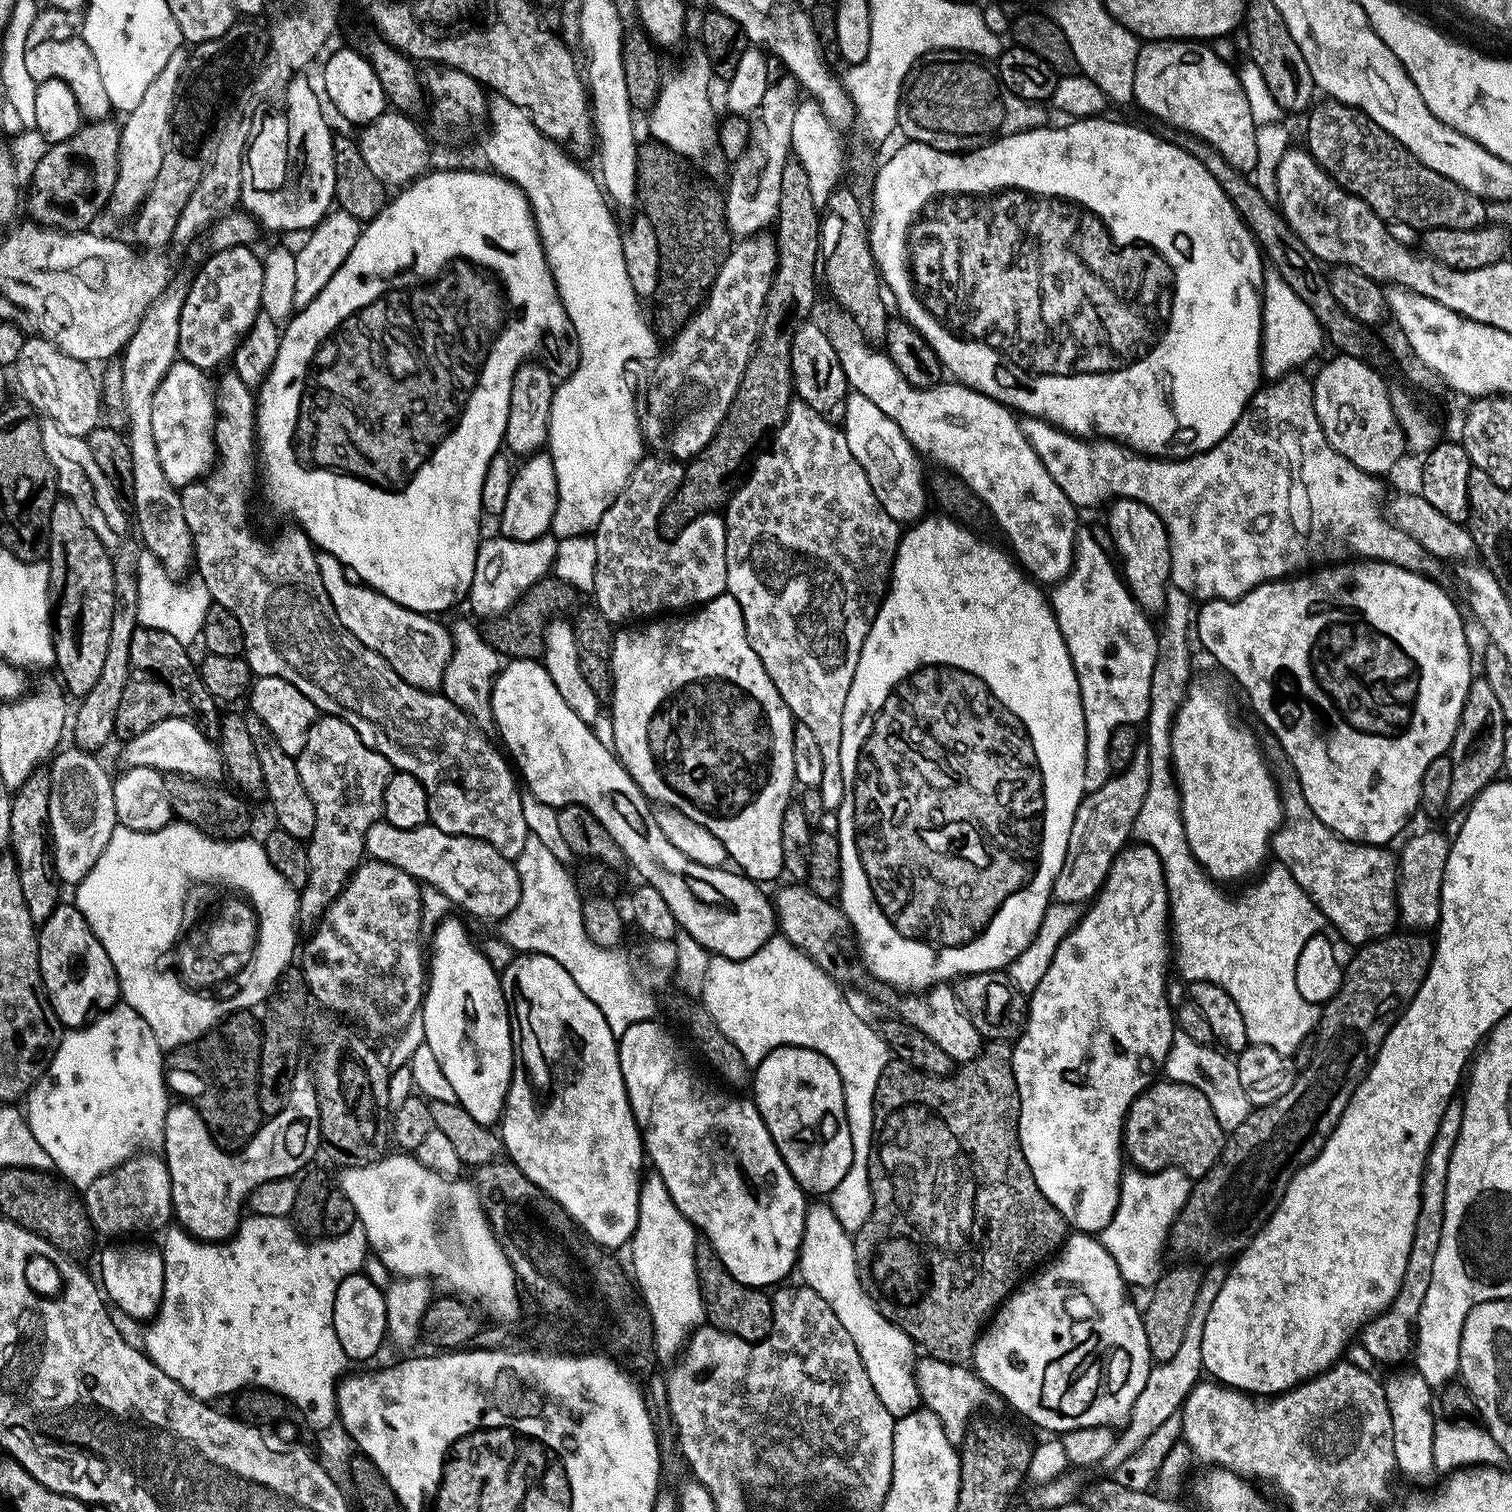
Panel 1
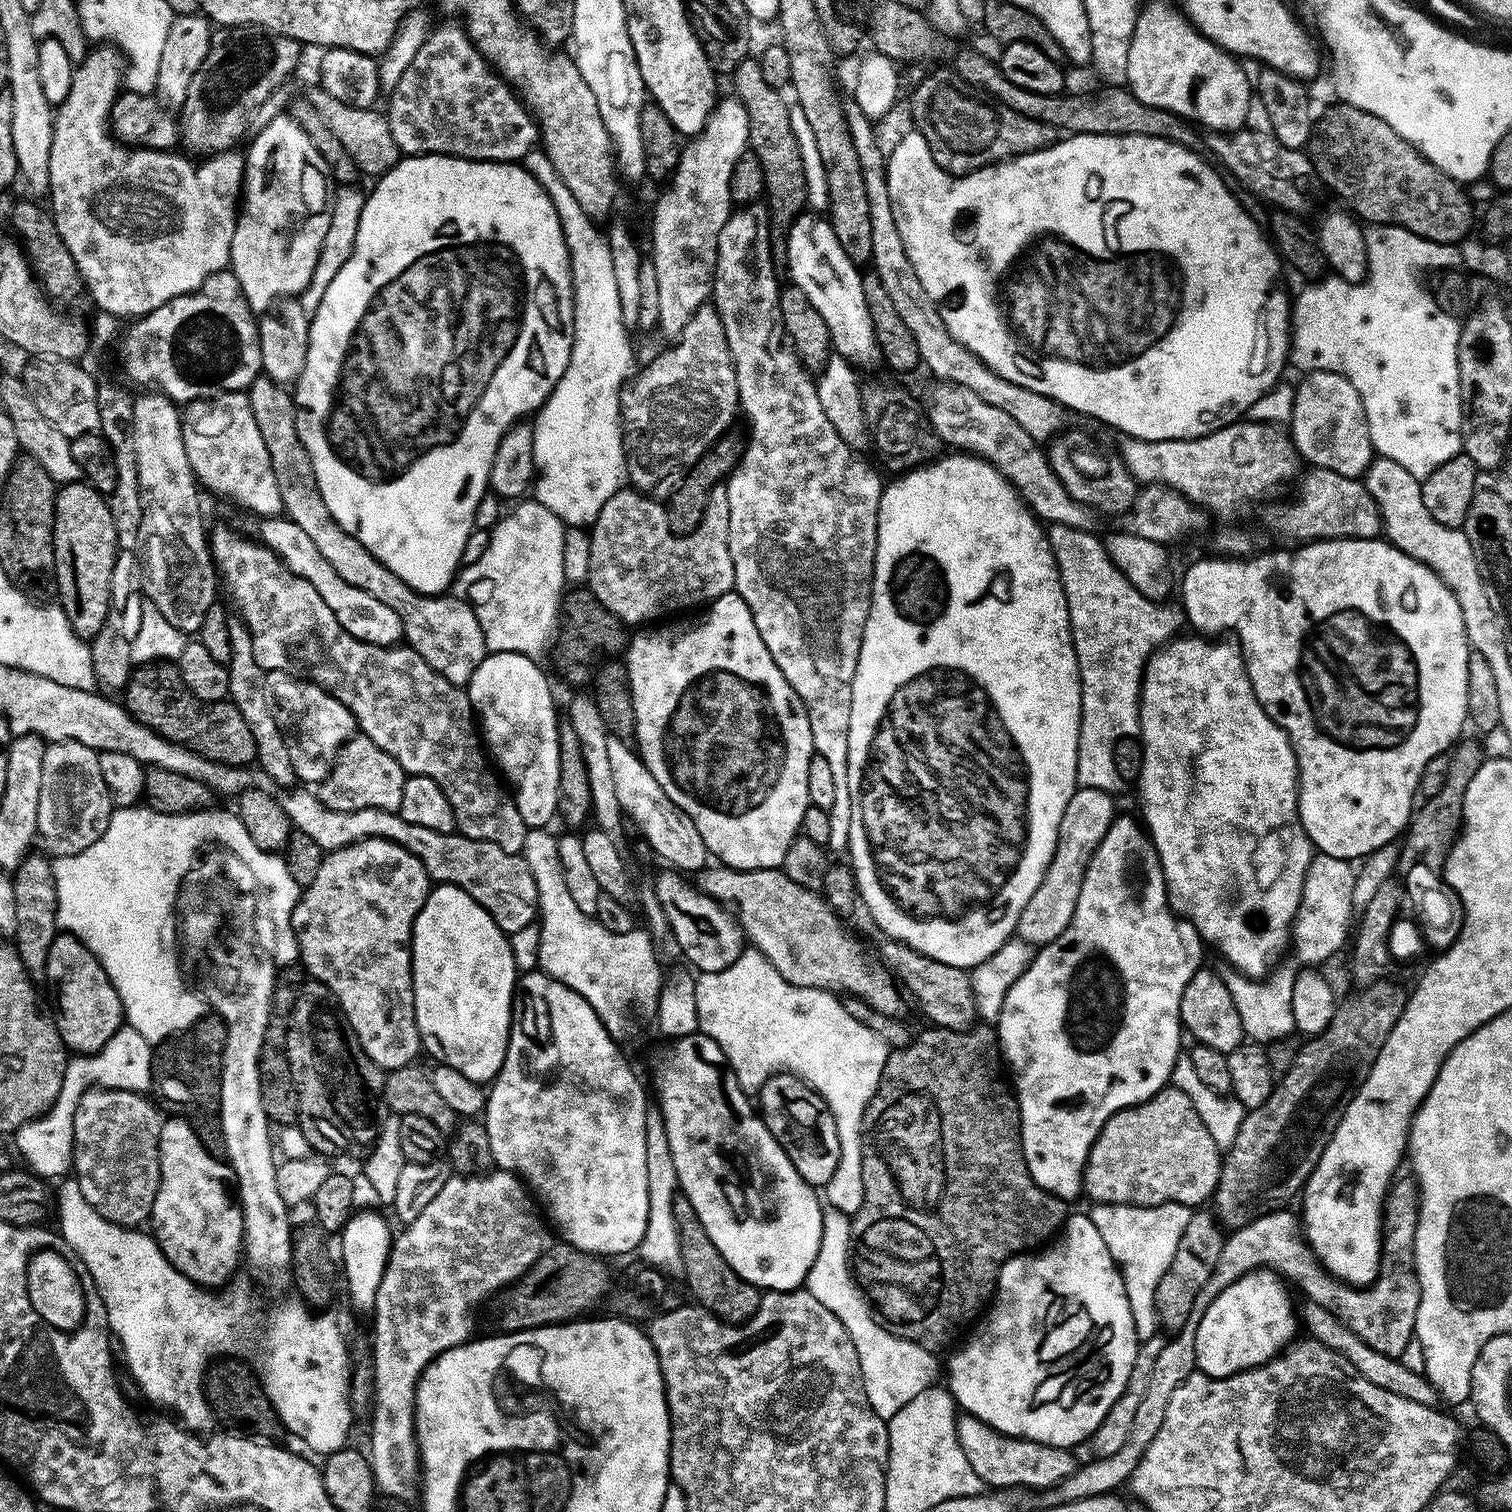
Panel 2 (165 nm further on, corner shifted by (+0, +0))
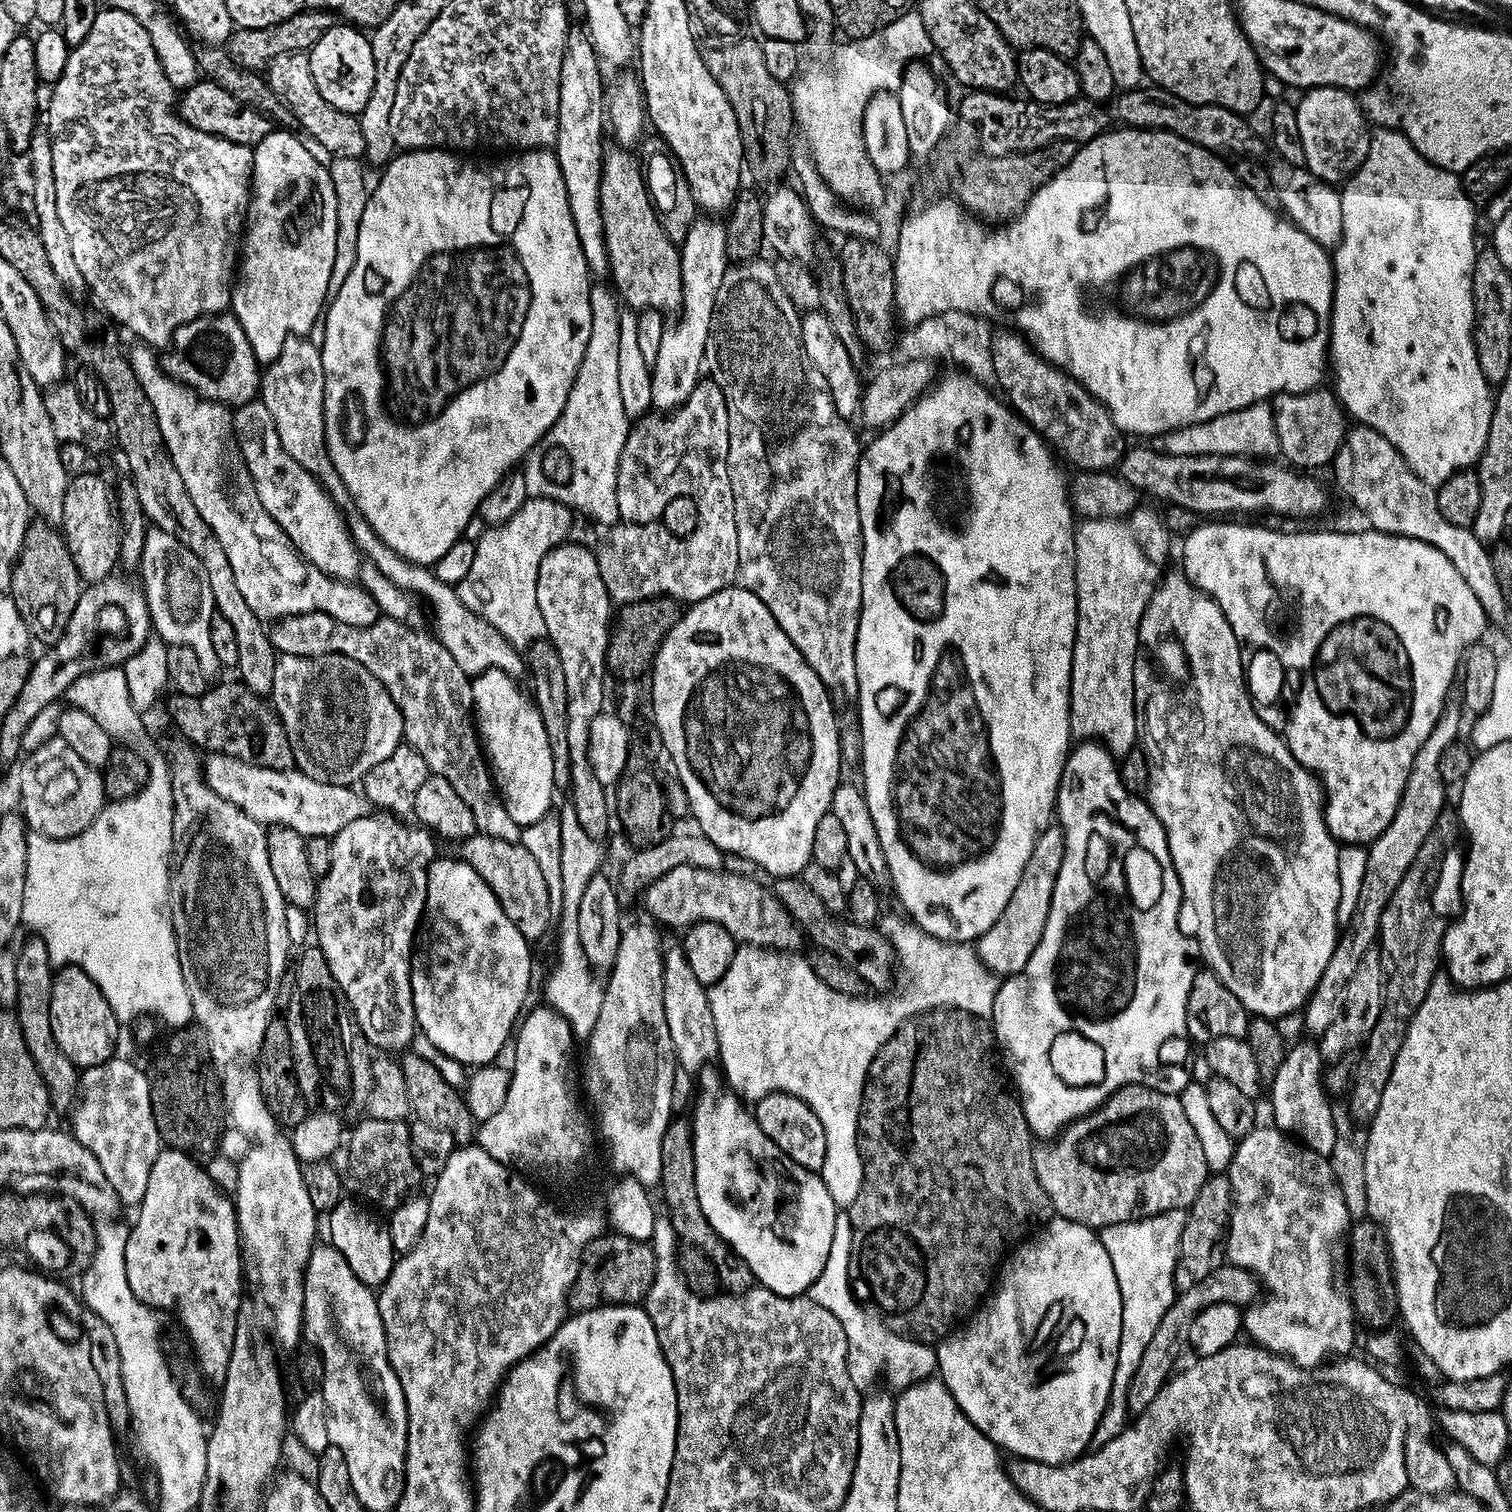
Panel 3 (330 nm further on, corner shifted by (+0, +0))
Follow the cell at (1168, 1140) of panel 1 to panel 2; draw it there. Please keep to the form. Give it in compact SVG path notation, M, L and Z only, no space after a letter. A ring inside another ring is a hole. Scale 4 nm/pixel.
M1166 1086L1140 1104L1118 1110L1102 1126L1098 1138L1092 1143L1088 1161L1084 1167L1084 1191L1089 1201L1098 1204L1186 1204L1200 1206L1203 1200L1213 1199L1220 1166L1222 1150L1210 1138L1210 1130L1202 1126L1194 1102L1182 1094L1182 1090Z

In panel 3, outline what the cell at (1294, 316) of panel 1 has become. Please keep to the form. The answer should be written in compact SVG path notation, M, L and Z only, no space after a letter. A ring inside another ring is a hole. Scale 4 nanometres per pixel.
M1394 128L1375 129L1372 137L1366 140L1366 151L1358 167L1343 181L1339 189L1342 210L1342 230L1340 242L1331 257L1334 283L1332 285L1332 313L1330 315L1330 335L1328 350L1330 353L1330 372L1336 375L1335 395L1343 411L1353 421L1365 428L1372 428L1382 434L1402 454L1402 458L1412 467L1412 472L1422 482L1438 486L1446 482L1455 472L1471 469L1479 461L1486 446L1488 423L1492 417L1493 397L1488 396L1490 385L1485 380L1472 350L1472 291L1470 278L1472 264L1476 261L1478 245L1472 241L1472 224L1477 223L1478 216L1472 208L1473 201L1464 193L1462 180L1457 173L1447 172L1445 168L1431 164L1426 157L1406 139L1403 132Z

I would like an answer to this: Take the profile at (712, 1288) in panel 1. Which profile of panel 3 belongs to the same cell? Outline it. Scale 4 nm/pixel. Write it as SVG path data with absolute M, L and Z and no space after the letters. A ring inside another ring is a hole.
M680 1114L668 1121L666 1134L662 1134L662 1146L658 1149L658 1154L662 1158L658 1191L664 1199L663 1211L668 1217L677 1241L681 1245L697 1248L702 1250L702 1254L706 1254L706 1258L710 1260L718 1274L721 1289L727 1295L740 1296L743 1292L749 1292L757 1283L750 1266L746 1266L744 1259L732 1251L731 1246L714 1230L714 1226L710 1226L706 1214L702 1214L702 1202L698 1202L698 1186L692 1157L692 1125L687 1115Z

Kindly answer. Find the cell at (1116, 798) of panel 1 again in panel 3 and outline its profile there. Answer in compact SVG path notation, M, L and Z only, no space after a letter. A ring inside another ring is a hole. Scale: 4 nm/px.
M1049 826L1040 833L1036 842L1036 849L1032 852L1030 862L1026 862L1026 870L998 922L986 930L974 947L977 956L984 963L985 968L997 977L1004 978L1013 972L1020 972L1034 954L1040 944L1042 930L1046 926L1046 918L1050 914L1050 902L1054 894L1054 882L1058 870L1062 866L1064 857L1064 834L1059 827Z

